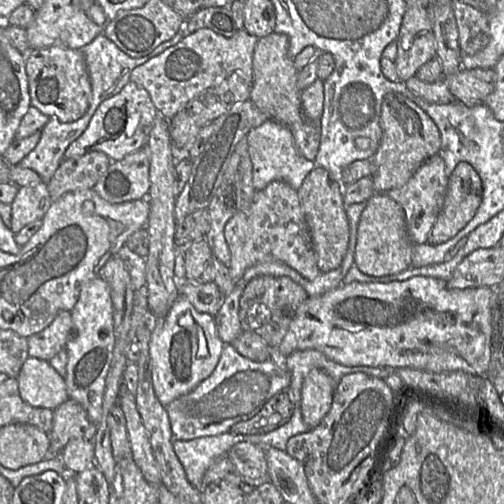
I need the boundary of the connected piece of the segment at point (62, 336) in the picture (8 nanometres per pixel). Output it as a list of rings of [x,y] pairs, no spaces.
[[[61,311],[44,330],[27,338],[28,355],[50,361],[62,349],[66,349],[71,333],[71,312]]]

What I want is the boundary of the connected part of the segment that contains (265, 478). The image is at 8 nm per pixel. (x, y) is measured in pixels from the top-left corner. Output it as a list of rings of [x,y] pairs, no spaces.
[[[243,441],[233,445],[227,452],[227,457],[236,467],[243,482],[258,487],[270,481],[264,448]]]

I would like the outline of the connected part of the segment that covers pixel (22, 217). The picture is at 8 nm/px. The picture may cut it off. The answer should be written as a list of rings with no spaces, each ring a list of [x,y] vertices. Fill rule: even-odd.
[[[40,181],[18,188],[11,205],[11,227],[14,234],[35,220],[42,219],[53,203],[47,183]]]

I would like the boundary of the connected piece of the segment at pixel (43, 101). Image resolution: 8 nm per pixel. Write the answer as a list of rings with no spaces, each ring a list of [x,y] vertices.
[[[62,46],[31,49],[26,54],[26,73],[31,106],[61,122],[78,120],[86,113],[92,100],[92,89],[81,50]]]

